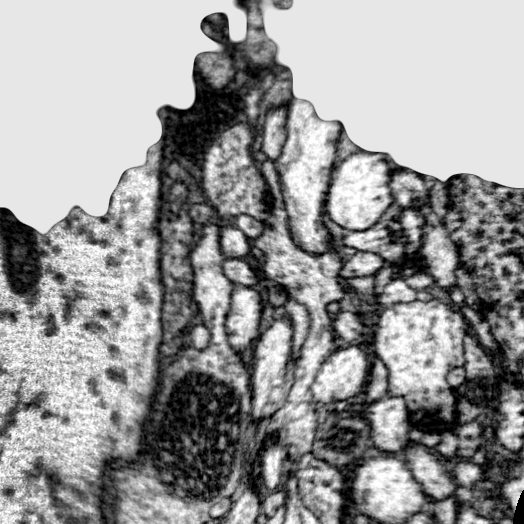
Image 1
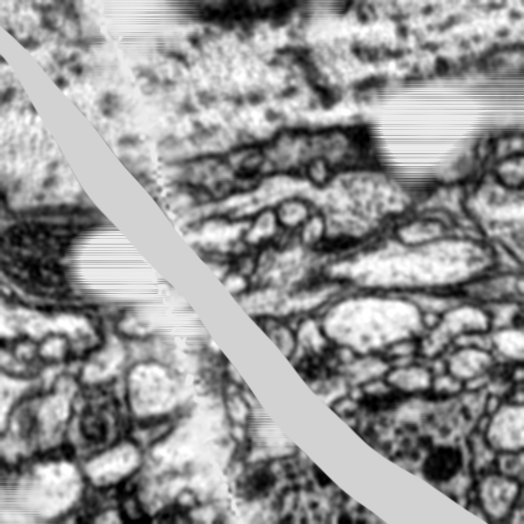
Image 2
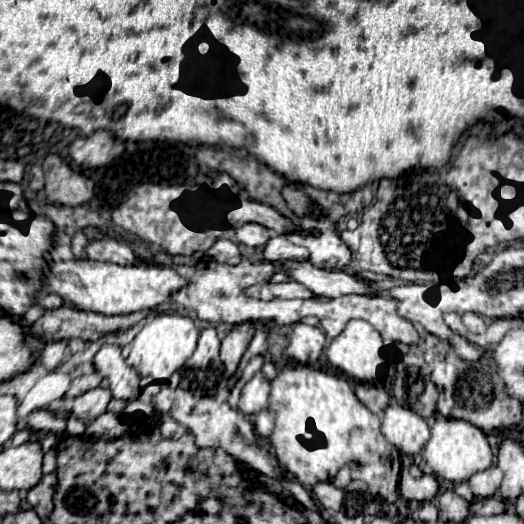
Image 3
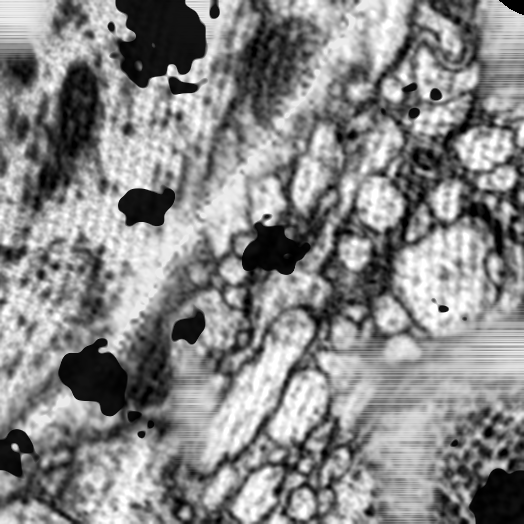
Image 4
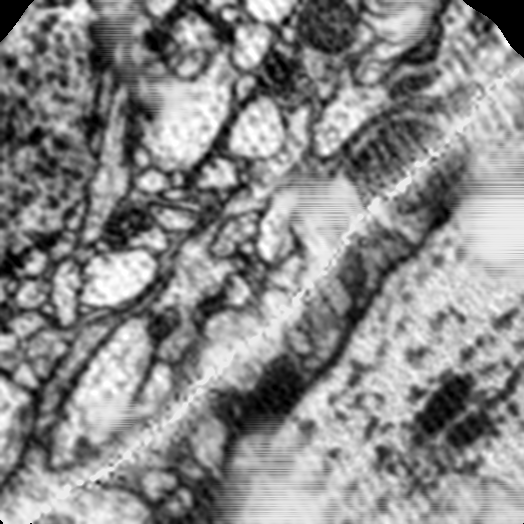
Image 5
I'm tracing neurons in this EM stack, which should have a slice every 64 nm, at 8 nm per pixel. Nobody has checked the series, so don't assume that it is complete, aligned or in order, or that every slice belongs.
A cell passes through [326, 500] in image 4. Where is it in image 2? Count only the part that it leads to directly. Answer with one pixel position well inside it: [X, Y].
[444, 387]

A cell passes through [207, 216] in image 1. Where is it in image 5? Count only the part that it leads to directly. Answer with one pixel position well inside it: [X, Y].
[299, 341]

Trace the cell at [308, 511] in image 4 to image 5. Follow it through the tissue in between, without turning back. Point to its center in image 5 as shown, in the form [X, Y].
[32, 294]

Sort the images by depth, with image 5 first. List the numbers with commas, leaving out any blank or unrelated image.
5, 3, 2, 1, 4

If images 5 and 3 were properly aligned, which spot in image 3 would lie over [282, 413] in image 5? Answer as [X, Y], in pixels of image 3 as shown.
[150, 143]

